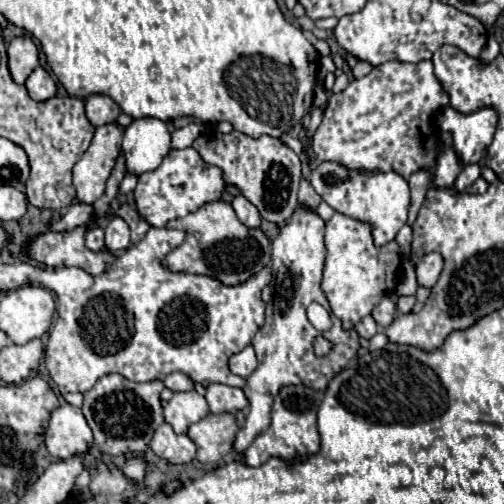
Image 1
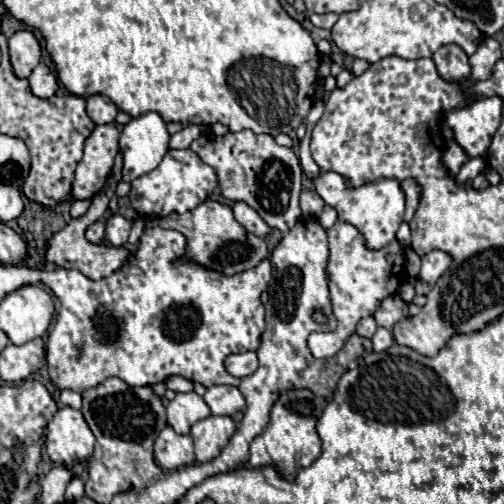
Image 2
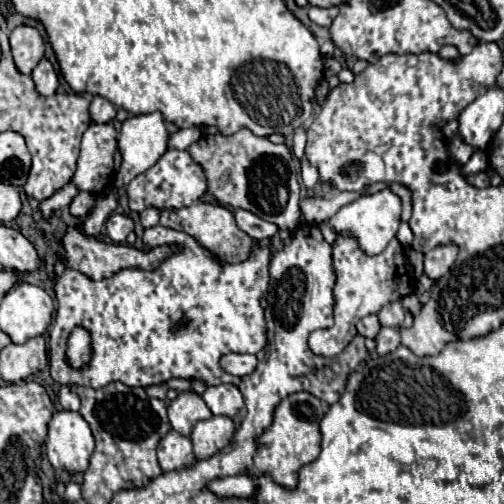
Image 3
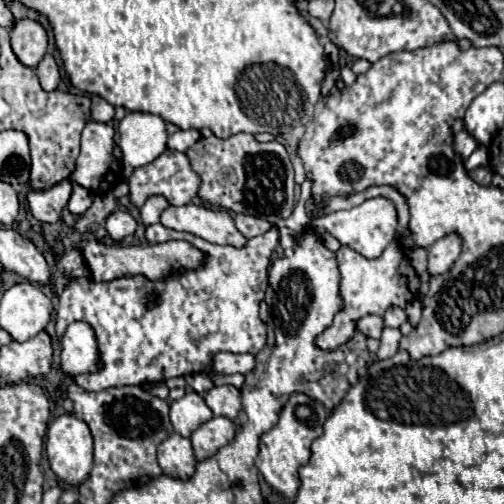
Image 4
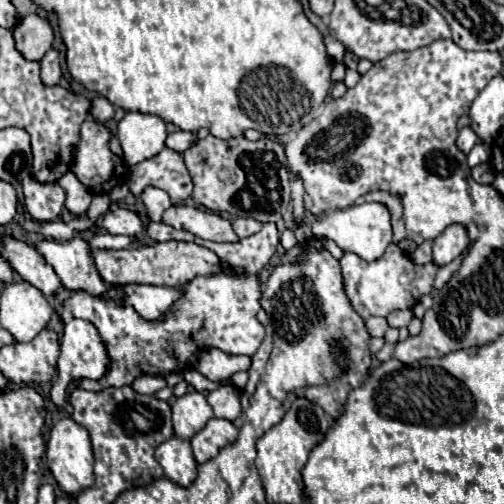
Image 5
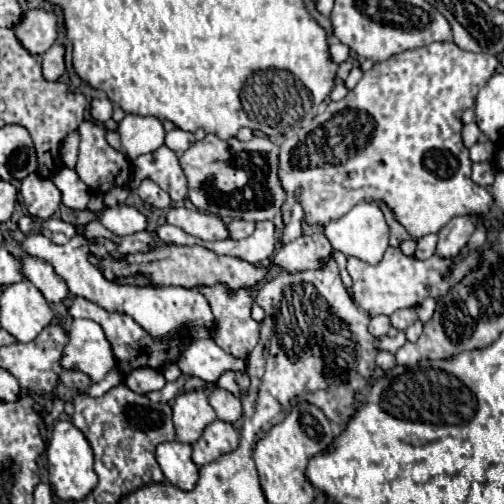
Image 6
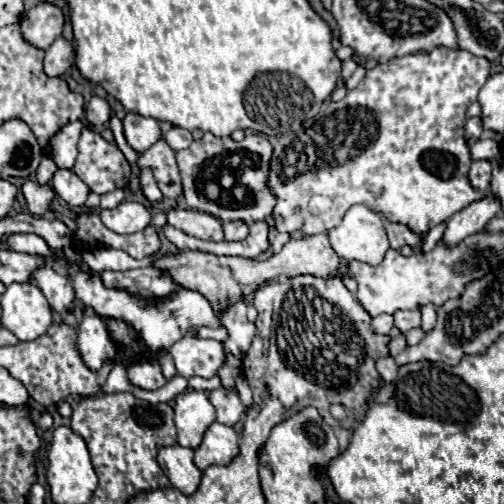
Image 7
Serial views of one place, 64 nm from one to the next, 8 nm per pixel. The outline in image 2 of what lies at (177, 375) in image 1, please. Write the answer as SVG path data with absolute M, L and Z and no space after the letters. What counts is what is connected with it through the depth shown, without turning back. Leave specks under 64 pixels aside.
M170 376L166 380L166 386L170 390L174 390L174 392L190 392L192 390L192 382L186 380L186 378L182 378L182 376Z

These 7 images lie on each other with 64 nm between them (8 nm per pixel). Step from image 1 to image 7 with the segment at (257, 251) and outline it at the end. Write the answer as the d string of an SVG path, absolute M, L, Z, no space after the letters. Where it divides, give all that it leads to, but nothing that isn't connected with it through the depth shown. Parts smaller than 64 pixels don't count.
M172 208L166 212L166 218L170 226L180 228L188 236L194 236L200 240L212 240L212 242L224 240L222 224L212 214L190 210L190 208Z

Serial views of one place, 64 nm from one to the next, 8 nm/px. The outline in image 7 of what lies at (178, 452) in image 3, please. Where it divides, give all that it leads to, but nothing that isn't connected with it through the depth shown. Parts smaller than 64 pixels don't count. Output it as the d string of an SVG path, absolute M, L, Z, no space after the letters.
M178 444L162 448L158 454L158 464L162 466L170 484L182 494L194 494L202 480L202 472L194 466L192 460L194 450Z

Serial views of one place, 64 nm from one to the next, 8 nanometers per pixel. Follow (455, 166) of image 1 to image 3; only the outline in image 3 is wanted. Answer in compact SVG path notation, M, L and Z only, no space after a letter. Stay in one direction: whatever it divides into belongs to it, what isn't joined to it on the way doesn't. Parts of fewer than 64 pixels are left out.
M456 134L456 136L452 136L452 140L450 140L450 154L452 154L452 158L462 166L462 164L466 164L468 162L468 158L472 156L472 152L474 152L474 148L470 146L470 144L464 144L464 140L460 140L460 136Z

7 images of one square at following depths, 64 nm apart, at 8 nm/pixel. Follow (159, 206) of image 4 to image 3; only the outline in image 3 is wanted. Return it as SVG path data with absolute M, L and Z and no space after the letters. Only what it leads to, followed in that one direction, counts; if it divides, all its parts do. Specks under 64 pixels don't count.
M146 208L144 212L140 212L140 222L142 222L144 228L156 226L158 218L160 218L160 210L158 208Z

